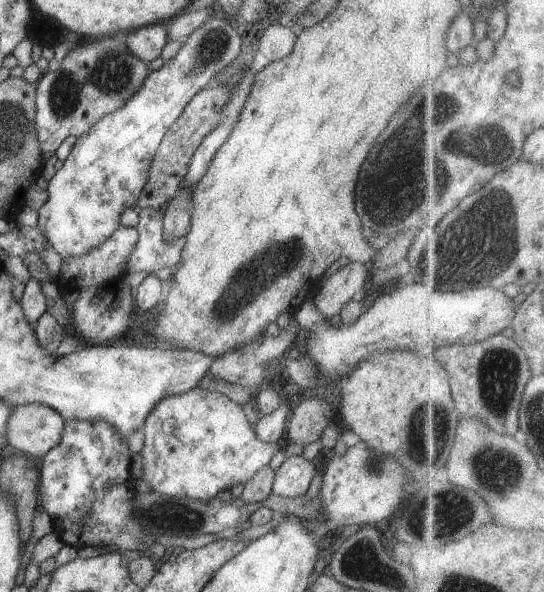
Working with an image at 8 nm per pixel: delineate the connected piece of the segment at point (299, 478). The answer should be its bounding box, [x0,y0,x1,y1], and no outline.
[272,455,316,497]

